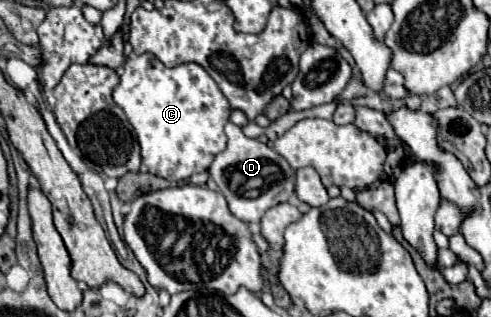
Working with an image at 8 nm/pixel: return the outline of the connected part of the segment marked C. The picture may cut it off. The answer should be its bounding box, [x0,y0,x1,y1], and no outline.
[113,54,231,182]

